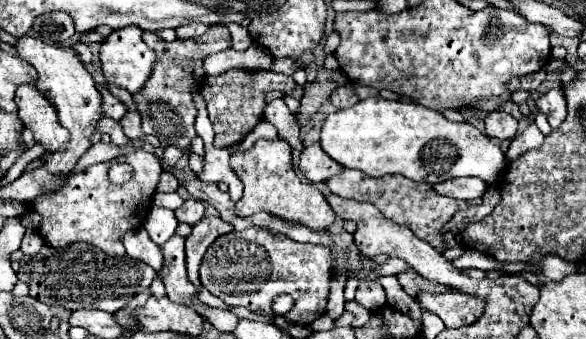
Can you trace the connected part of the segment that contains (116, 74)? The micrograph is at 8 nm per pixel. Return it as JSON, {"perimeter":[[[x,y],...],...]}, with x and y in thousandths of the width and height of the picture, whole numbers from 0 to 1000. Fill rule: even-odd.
{"perimeter":[[[232,74],[212,80],[212,86],[198,86],[191,91],[171,139],[171,192],[174,192],[174,215],[181,245],[198,245],[212,263],[218,263],[222,274],[239,268],[239,257],[246,251],[246,233],[253,233],[253,215],[259,215],[259,145],[253,145],[253,133],[242,121],[242,86]]]}

